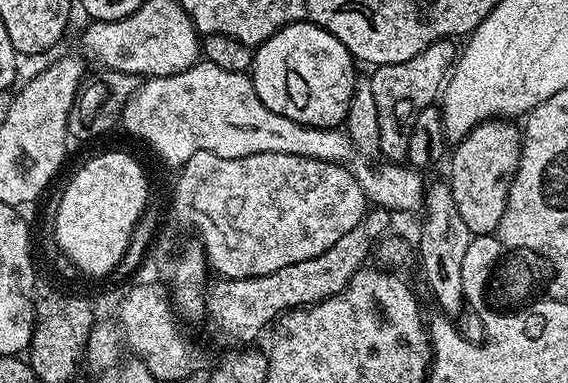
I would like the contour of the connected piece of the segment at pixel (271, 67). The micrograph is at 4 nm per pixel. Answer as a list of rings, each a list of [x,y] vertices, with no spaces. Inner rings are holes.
[[[305,21],[286,24],[278,33],[274,33],[274,37],[255,48],[250,78],[266,109],[274,109],[274,113],[282,113],[282,117],[290,117],[290,121],[298,121],[307,127],[340,127],[348,118],[348,110],[354,97],[358,78],[355,66],[357,64],[352,54],[346,49],[346,45],[342,45],[342,41],[338,41],[338,37]]]

